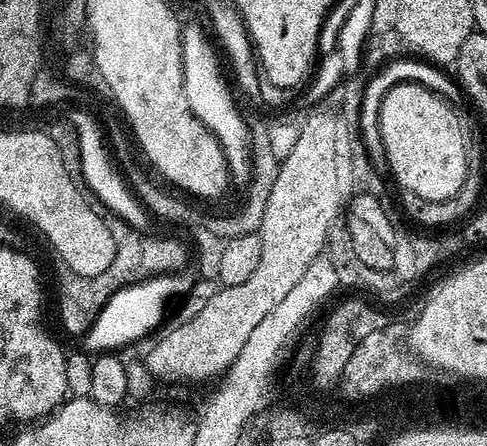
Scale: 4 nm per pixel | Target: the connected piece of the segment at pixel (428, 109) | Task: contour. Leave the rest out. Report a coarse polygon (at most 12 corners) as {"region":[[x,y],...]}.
{"region":[[418,82],[384,98],[399,186],[445,201],[467,178],[454,105]]}

